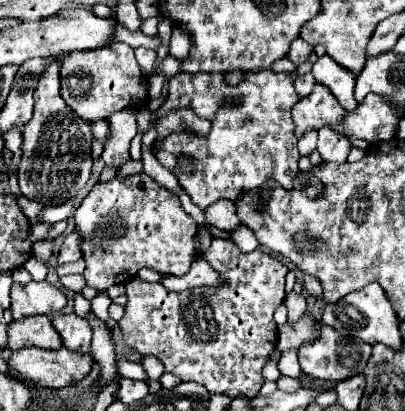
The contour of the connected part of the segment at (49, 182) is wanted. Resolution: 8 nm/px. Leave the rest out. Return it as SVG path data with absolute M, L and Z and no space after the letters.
M52 60L38 78L34 92L34 116L22 130L22 164L18 170L18 182L24 196L42 202L44 206L56 206L72 200L78 190L88 182L92 158L92 132L90 124L76 116L60 96L60 64Z

